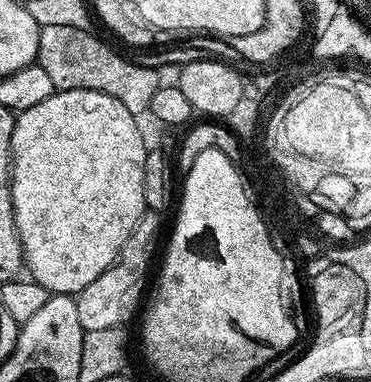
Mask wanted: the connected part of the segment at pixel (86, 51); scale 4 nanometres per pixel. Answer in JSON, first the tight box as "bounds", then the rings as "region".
{"bounds":[36,27,160,115],"region":[[[41,27],[36,64],[47,71],[54,90],[86,89],[103,91],[111,99],[119,99],[134,115],[148,110],[151,95],[160,87],[157,69],[152,65],[136,65],[120,57],[109,45],[104,45],[89,29],[79,27]]]}

